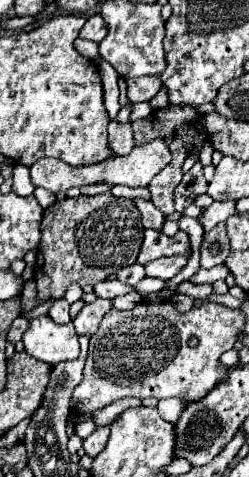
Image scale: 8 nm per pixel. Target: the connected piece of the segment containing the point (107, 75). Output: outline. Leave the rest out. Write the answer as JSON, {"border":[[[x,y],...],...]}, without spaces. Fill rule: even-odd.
{"border":[[[102,62],[100,76],[102,76],[102,86],[104,86],[104,106],[106,106],[110,120],[114,120],[121,109],[120,102],[118,102],[118,94],[120,94],[118,92],[118,74],[108,62]]]}

